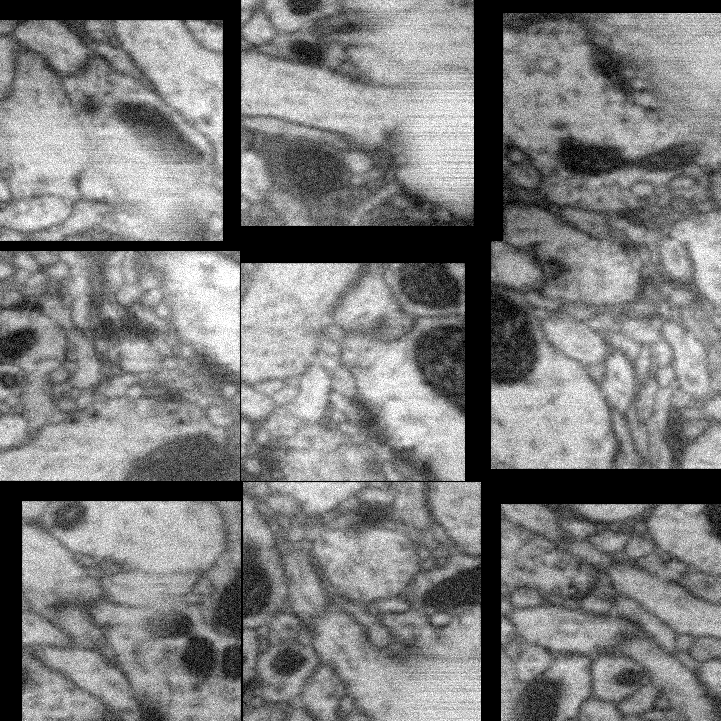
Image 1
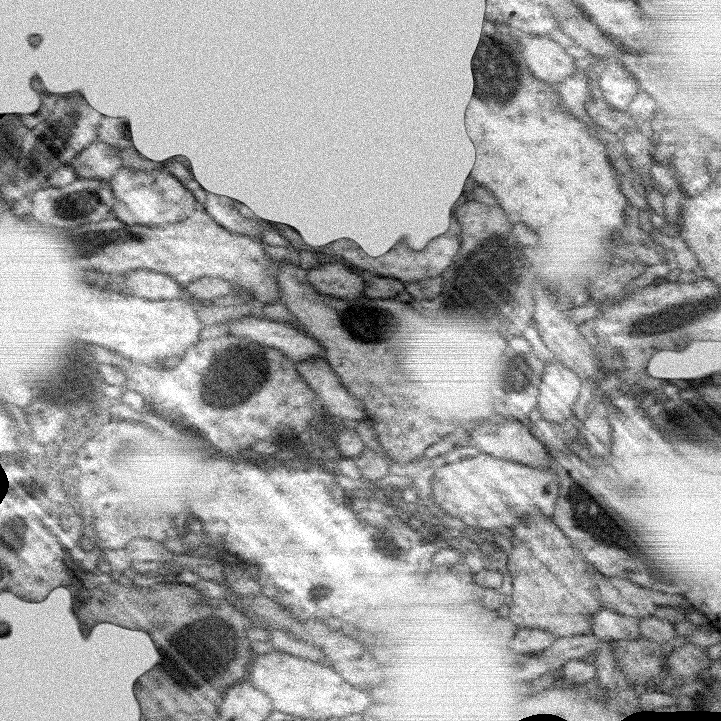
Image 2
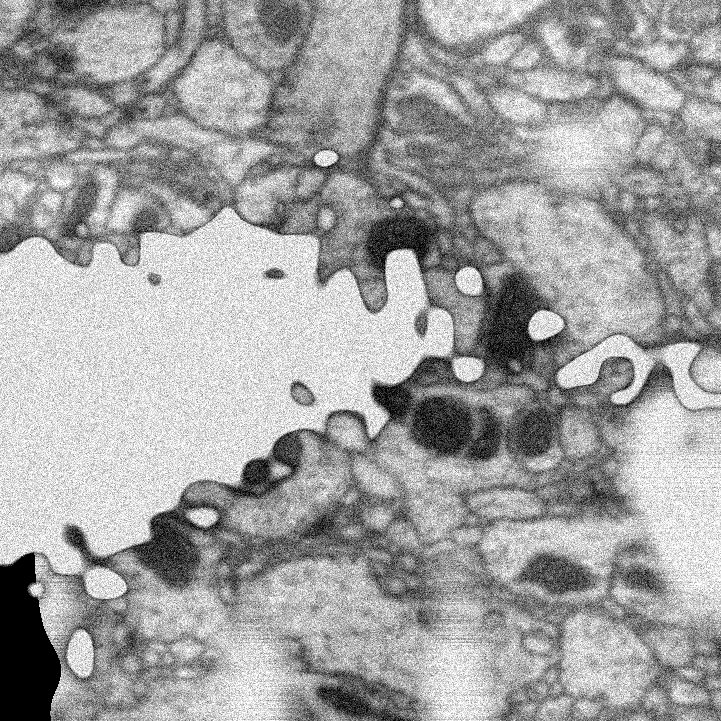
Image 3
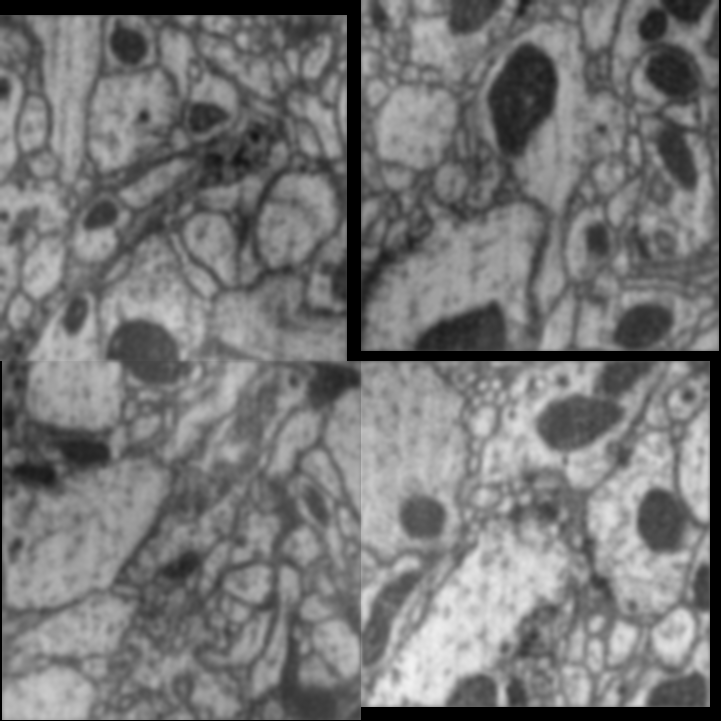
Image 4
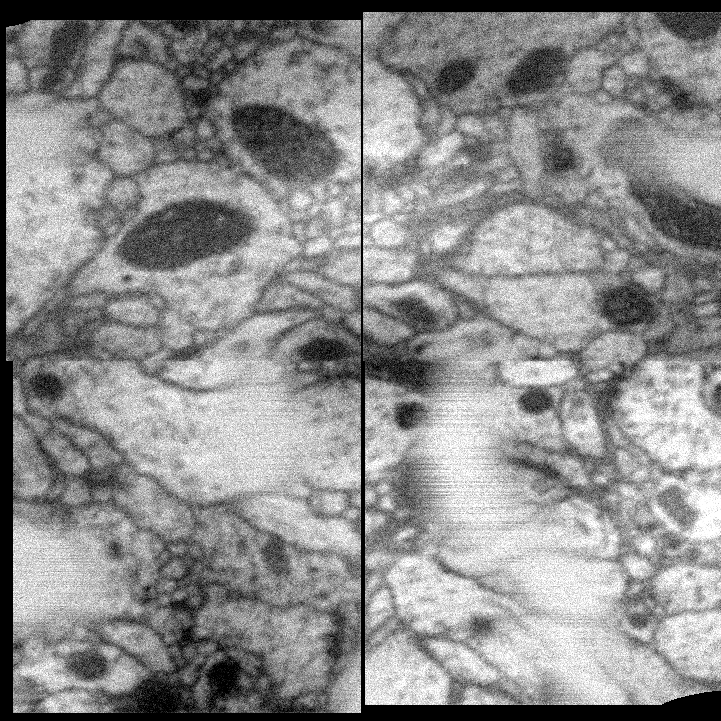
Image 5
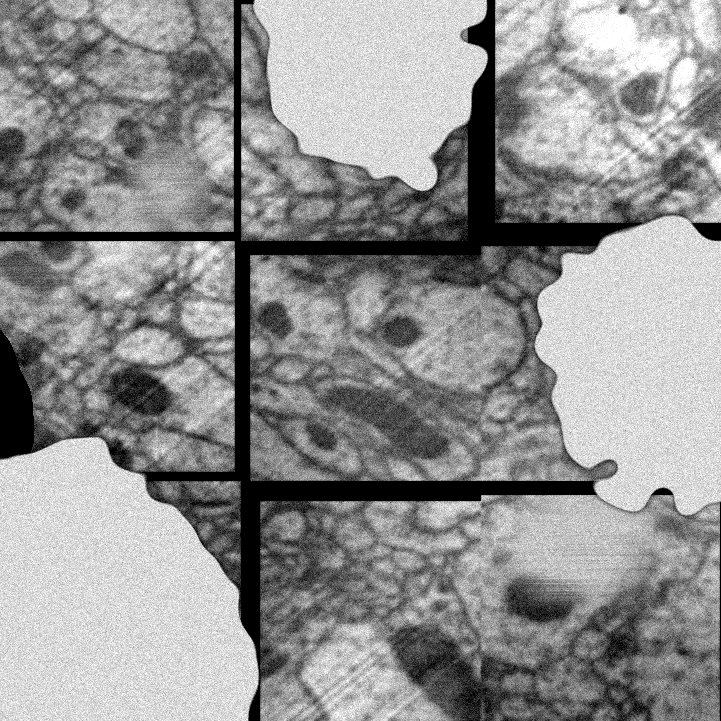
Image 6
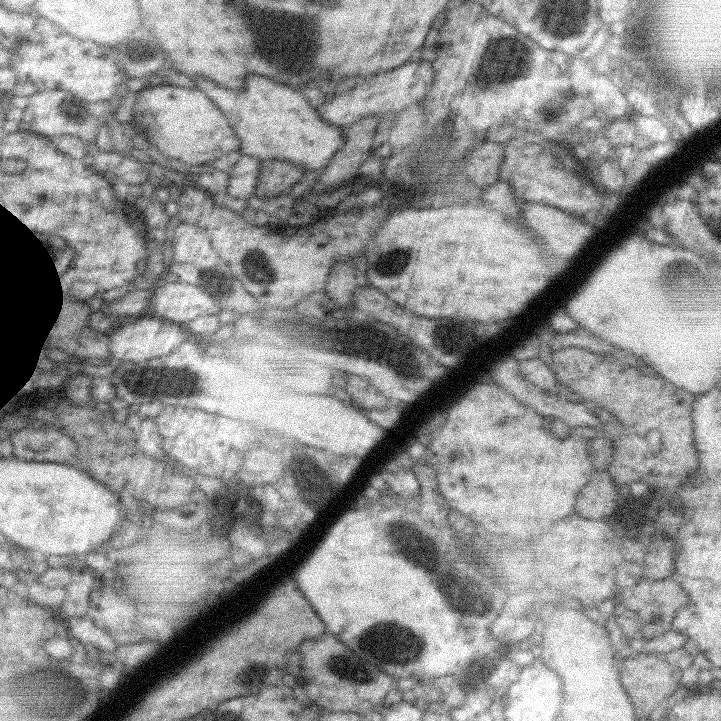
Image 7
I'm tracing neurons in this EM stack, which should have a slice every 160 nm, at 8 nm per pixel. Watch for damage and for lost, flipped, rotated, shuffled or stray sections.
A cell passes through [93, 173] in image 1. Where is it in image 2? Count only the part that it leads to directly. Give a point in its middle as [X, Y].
[608, 625]

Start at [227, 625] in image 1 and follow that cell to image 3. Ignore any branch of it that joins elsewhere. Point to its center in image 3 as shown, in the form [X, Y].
[510, 333]

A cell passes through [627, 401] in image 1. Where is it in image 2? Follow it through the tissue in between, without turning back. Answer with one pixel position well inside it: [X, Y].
[618, 86]

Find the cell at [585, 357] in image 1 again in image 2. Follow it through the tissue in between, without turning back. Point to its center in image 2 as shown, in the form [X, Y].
[546, 60]

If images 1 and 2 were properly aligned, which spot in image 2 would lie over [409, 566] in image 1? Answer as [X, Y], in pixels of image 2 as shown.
[649, 288]

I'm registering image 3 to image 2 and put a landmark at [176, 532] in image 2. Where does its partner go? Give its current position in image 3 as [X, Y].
[217, 622]

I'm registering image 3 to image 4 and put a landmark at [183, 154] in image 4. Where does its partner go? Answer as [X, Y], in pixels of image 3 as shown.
[189, 225]

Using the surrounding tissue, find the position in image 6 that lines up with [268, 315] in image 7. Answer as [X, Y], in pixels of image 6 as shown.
[290, 367]

